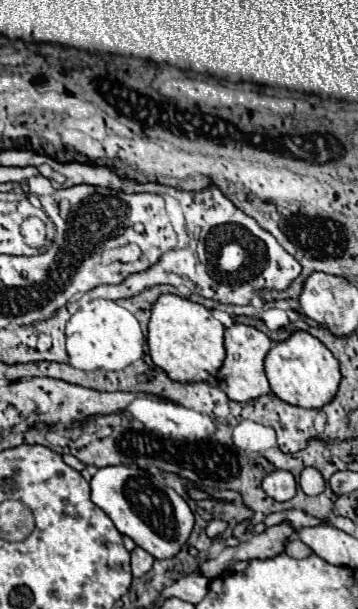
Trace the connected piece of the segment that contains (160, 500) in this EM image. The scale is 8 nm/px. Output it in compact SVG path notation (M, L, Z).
M126 465L100 467L90 479L90 499L112 519L120 533L132 537L154 559L174 557L186 545L194 527L194 515L188 503L156 471L148 473Z

